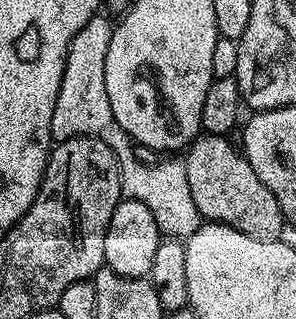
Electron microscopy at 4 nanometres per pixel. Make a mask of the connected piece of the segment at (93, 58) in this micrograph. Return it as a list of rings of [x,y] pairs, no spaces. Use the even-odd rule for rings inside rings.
[[[95,16],[75,32],[71,44],[67,48],[63,80],[59,84],[59,96],[55,100],[55,112],[51,112],[51,135],[54,139],[98,138],[115,152],[121,177],[121,193],[125,198],[139,200],[139,204],[147,204],[151,208],[151,216],[155,216],[155,224],[162,235],[167,238],[190,238],[203,224],[199,208],[195,208],[195,200],[191,197],[191,184],[187,184],[187,168],[180,157],[173,156],[170,162],[158,161],[157,165],[143,164],[135,158],[134,143],[128,134],[119,128],[119,120],[115,120],[115,112],[111,112],[111,100],[107,100],[107,48],[111,48],[111,36],[114,23],[102,16]]]

